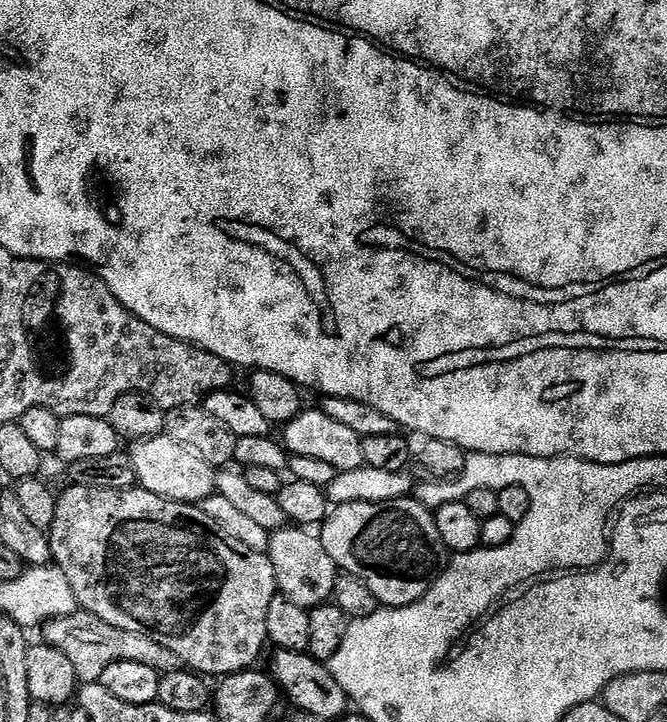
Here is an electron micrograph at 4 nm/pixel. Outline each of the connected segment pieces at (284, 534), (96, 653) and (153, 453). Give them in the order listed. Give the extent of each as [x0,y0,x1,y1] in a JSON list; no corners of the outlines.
[[266,526,338,610],[43,610,181,684],[130,435,217,504]]

